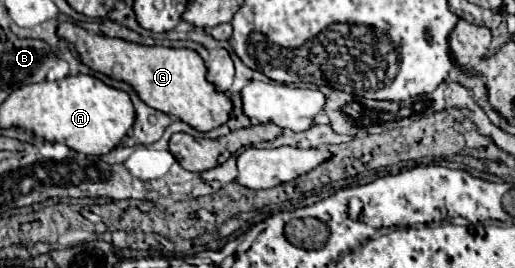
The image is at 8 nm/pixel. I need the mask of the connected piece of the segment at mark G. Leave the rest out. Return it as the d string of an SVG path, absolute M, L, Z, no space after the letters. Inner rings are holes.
M61 22L57 34L67 42L75 44L79 58L91 70L103 72L115 80L129 82L147 106L161 110L169 116L177 116L179 120L187 122L199 132L209 132L213 128L219 128L227 124L227 120L233 116L233 100L229 98L229 94L219 92L207 80L205 62L195 50L135 44L121 38L91 34L85 28L71 22Z

